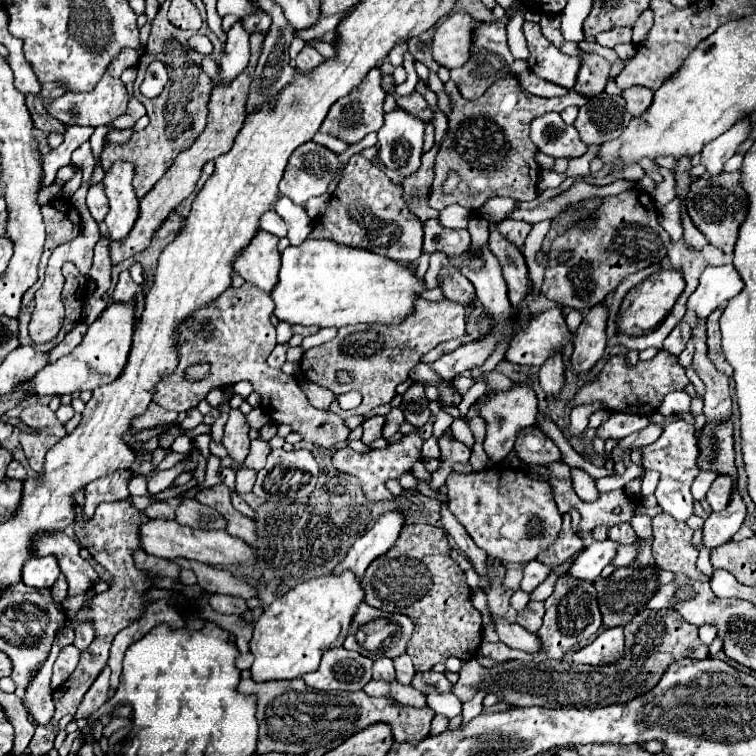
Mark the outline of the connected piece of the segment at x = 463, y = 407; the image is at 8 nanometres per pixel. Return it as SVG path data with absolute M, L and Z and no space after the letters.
M476 381L469 391L463 395L462 402L458 405L460 410L460 419L465 420L464 416L469 411L471 405L485 393L486 388L487 386L484 381Z

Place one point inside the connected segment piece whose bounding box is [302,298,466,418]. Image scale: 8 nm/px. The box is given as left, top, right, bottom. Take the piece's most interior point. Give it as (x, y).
(379, 357)

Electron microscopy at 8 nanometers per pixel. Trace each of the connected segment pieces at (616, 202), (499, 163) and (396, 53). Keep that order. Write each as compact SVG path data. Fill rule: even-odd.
M638 188L604 198L602 206L592 216L596 218L594 228L570 228L560 234L550 248L542 294L566 308L592 308L602 302L626 276L660 262L668 252L670 236L658 222L656 206L652 198ZM566 250L570 250L572 256L566 262L560 262L558 254Z
M506 76L492 84L478 100L464 100L452 80L444 84L452 108L448 114L448 132L438 144L434 162L434 182L426 194L430 208L442 210L448 204L460 204L476 212L492 196L510 196L514 200L534 200L538 196L540 166L534 160L534 144L528 136L530 120L550 110L562 112L566 106L582 106L586 98L570 92L560 98L538 98L528 94L516 76ZM448 170L456 170L462 178L456 192L444 196L440 186Z
M407 43L395 46L388 54L387 60L395 67L402 66L403 53L407 51Z

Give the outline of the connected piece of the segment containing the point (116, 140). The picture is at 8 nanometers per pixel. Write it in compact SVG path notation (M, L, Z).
M110 126L108 134L106 134L106 146L108 144L126 144L126 140L134 134L134 130L116 130L114 126Z

